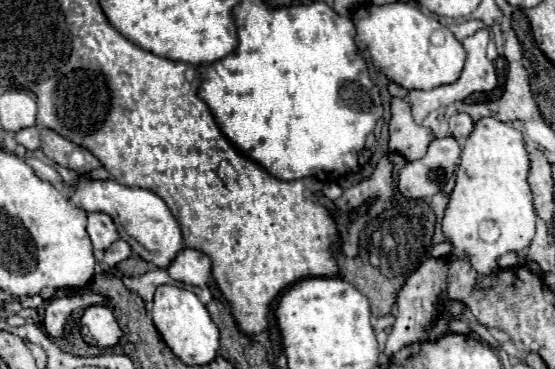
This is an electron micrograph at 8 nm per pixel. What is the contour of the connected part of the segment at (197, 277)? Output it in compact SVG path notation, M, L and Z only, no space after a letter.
M184 249L168 267L172 279L194 287L206 287L212 277L212 261L196 249Z

